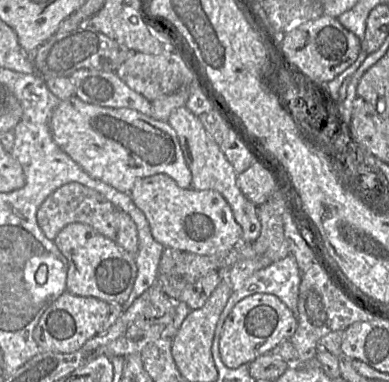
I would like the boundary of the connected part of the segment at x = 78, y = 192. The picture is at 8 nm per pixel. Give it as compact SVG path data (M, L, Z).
M68 183L55 190L41 204L37 211L37 223L44 235L54 240L58 233L68 224L83 223L110 240L116 240L116 209L97 191L79 183Z

